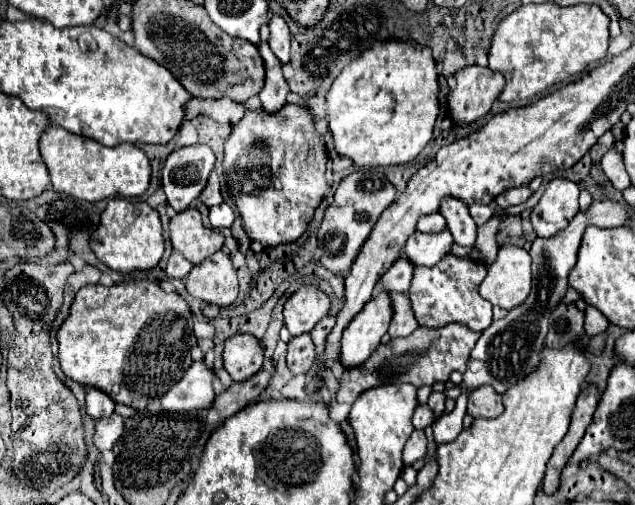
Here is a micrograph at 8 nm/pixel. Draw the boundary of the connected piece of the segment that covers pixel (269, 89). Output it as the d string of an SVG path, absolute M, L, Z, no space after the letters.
M261 42L261 44L259 44L259 52L261 52L261 56L263 56L265 70L267 70L265 86L263 86L263 90L259 92L259 98L261 98L263 110L269 112L269 114L275 114L275 112L279 112L279 110L283 108L285 96L289 94L289 86L287 86L287 82L285 82L285 78L283 78L279 60L275 58L275 54L271 52L271 48L269 48L267 42Z

